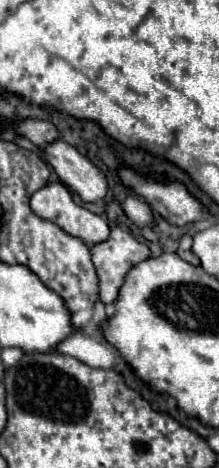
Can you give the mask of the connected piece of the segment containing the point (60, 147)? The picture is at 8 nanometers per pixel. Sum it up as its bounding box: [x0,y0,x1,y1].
[42,140,108,204]

